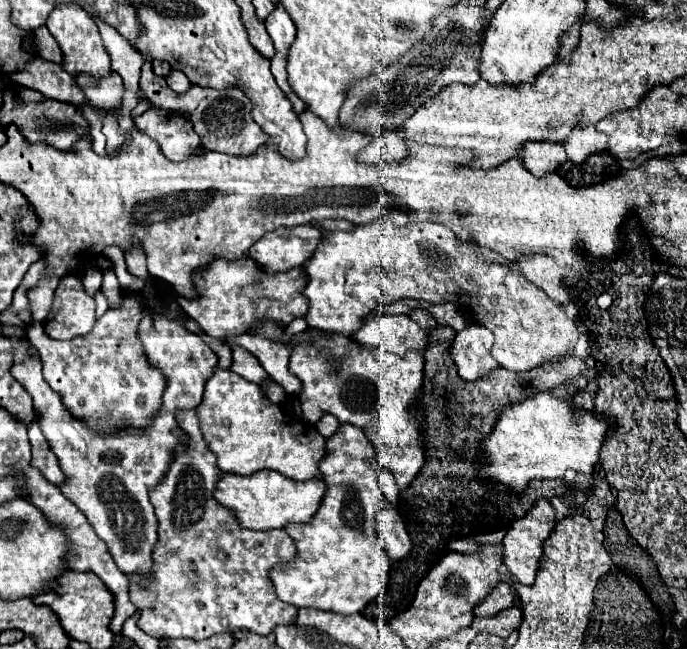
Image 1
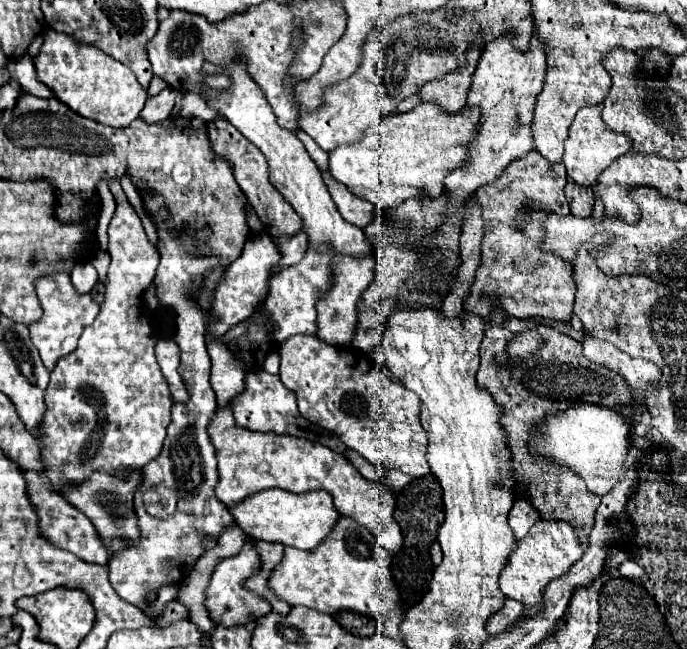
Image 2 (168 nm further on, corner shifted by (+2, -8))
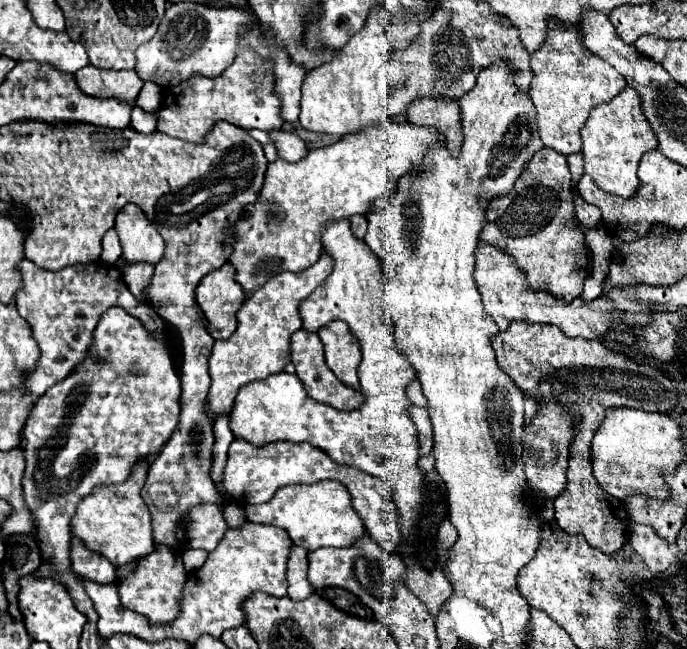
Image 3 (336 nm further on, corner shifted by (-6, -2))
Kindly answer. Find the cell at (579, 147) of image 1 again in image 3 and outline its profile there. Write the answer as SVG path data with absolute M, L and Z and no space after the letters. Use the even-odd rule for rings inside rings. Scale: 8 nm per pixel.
M624 87L612 101L594 107L586 125L582 127L582 153L586 173L594 179L598 187L620 197L636 195L640 187L638 163L644 153L658 147L656 133L644 117L640 103L640 95L632 87Z

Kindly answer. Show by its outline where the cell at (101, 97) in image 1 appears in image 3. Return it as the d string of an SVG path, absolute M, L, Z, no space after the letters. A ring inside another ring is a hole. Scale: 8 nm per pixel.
M86 65L74 73L78 89L90 97L100 99L118 99L132 105L132 99L138 97L142 81L134 71L104 71Z

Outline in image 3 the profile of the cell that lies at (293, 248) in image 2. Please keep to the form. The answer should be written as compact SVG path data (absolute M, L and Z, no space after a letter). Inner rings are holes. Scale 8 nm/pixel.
M392 117L386 127L372 127L362 131L360 135L348 135L330 147L310 149L308 155L298 163L270 163L258 199L250 205L244 205L242 221L232 227L232 237L226 239L228 245L232 245L232 253L226 263L236 269L236 283L244 287L246 295L250 295L282 271L308 269L322 253L322 227L328 221L350 219L352 215L360 213L360 201L376 201L382 195L396 191L398 179L402 175L408 175L408 171L412 171L412 167L420 163L420 155L424 155L426 147L432 147L432 143L440 139L444 137L432 127L418 127L406 119Z

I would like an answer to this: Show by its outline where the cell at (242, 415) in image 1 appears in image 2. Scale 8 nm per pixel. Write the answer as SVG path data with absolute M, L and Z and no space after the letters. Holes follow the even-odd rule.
M232 403L216 409L208 425L208 435L216 447L220 475L220 483L216 485L216 497L220 497L220 501L228 507L242 501L250 493L270 487L280 487L292 493L322 489L334 497L338 513L348 515L360 525L368 527L386 551L398 553L402 549L402 533L392 517L396 505L394 495L382 483L362 477L348 459L344 459L330 447L304 437L260 433L238 427L232 415Z

